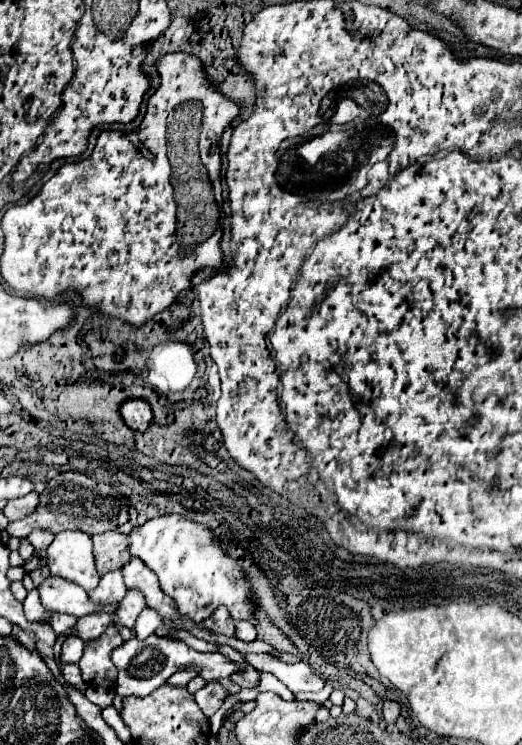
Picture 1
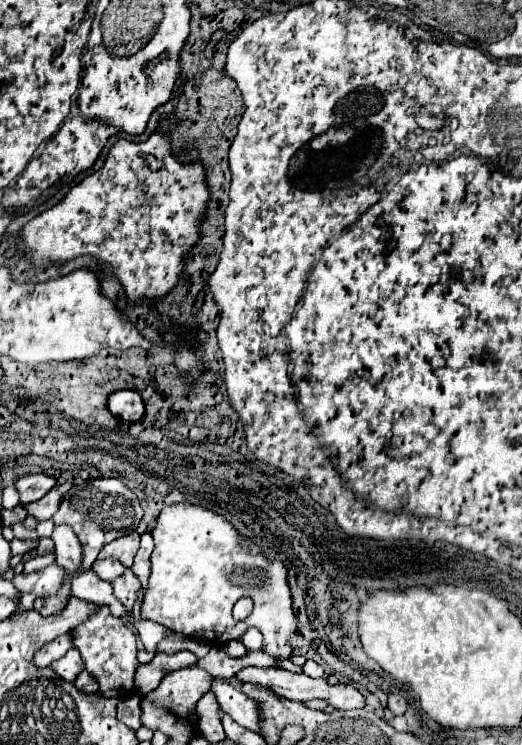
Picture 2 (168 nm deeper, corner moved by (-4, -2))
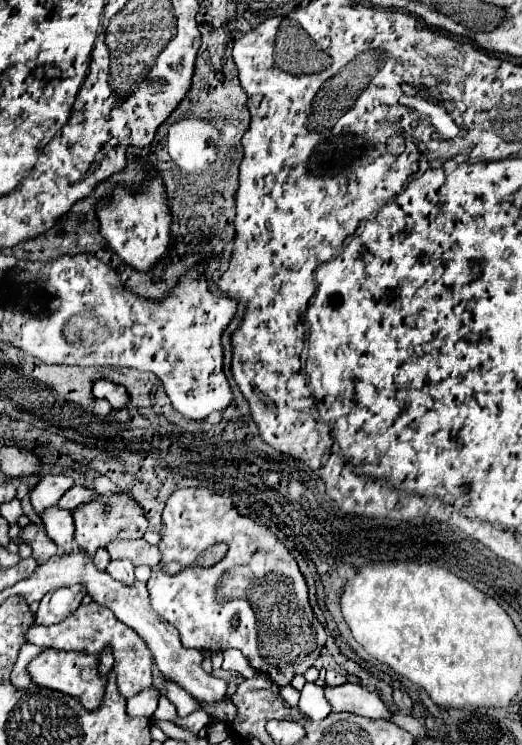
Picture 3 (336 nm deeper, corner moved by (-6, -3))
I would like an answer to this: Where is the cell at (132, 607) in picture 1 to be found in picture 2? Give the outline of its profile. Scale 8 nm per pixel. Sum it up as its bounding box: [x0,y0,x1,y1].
[111,570,141,612]

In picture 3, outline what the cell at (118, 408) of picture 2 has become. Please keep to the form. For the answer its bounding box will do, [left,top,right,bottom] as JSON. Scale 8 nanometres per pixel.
[93,379,129,409]

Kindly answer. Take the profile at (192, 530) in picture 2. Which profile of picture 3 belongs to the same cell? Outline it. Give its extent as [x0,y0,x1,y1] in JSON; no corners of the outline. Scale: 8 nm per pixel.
[147,487,327,687]

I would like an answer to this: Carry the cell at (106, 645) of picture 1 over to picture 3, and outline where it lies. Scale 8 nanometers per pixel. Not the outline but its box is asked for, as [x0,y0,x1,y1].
[27,603,153,697]

